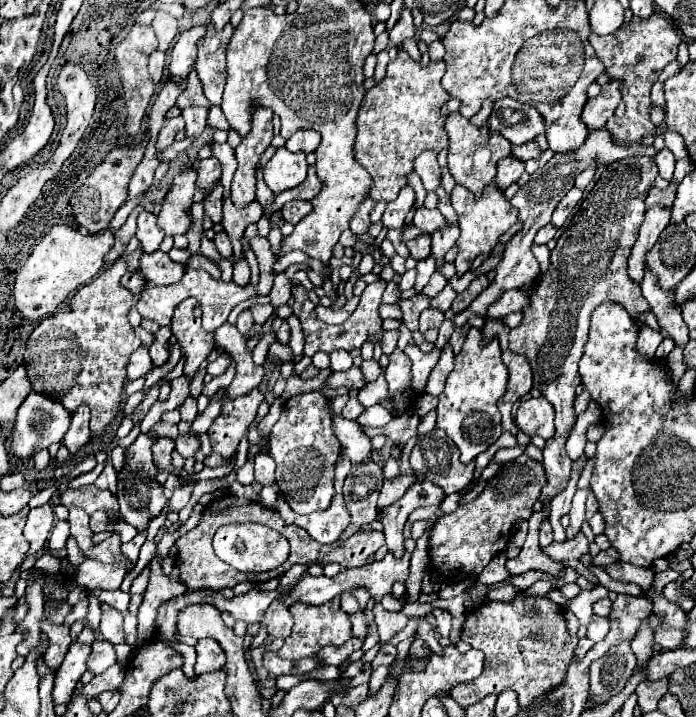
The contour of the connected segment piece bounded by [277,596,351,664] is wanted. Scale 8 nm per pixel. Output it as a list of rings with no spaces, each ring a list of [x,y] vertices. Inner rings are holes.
[[[335,596],[335,600],[329,600],[327,604],[321,606],[309,606],[309,604],[293,604],[289,608],[291,616],[293,616],[293,632],[291,636],[285,640],[285,644],[277,650],[277,654],[281,658],[291,660],[293,664],[297,664],[303,658],[315,656],[319,654],[319,650],[323,646],[343,646],[349,638],[351,638],[351,620],[349,616],[343,612],[341,608],[341,598]]]

